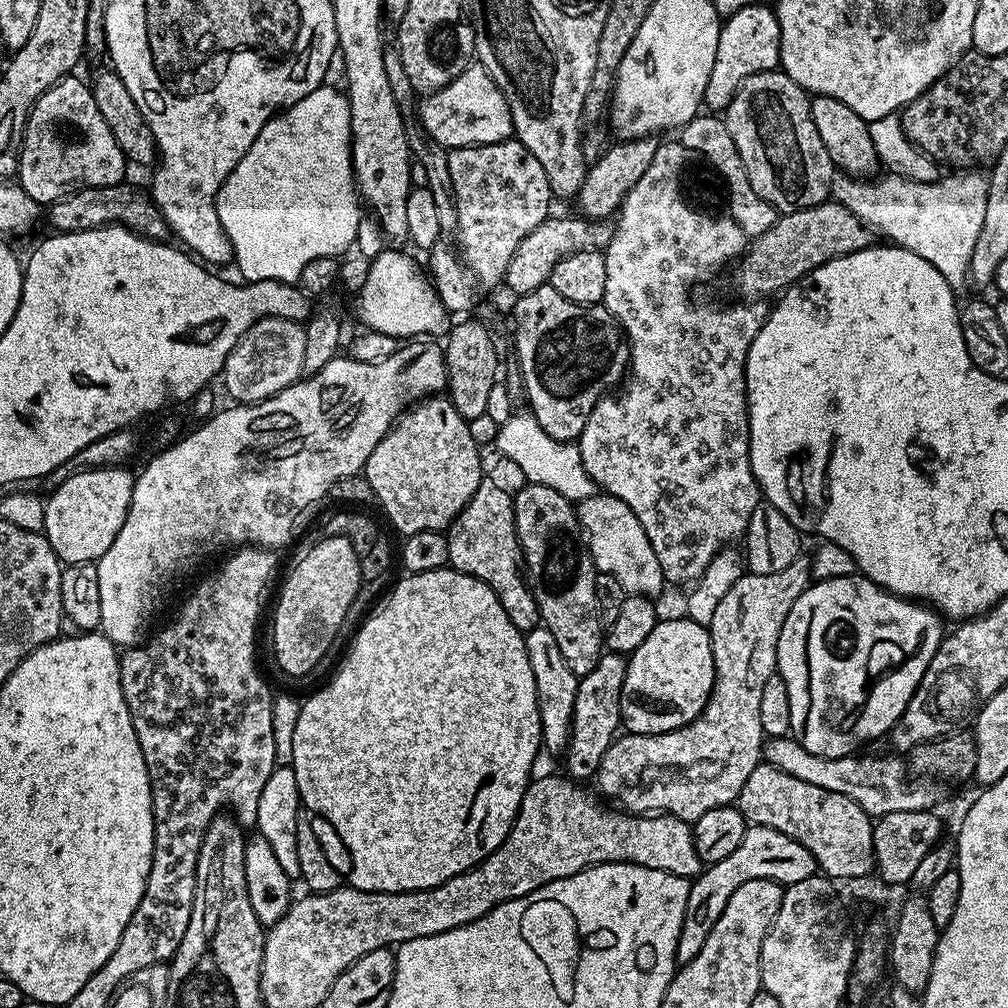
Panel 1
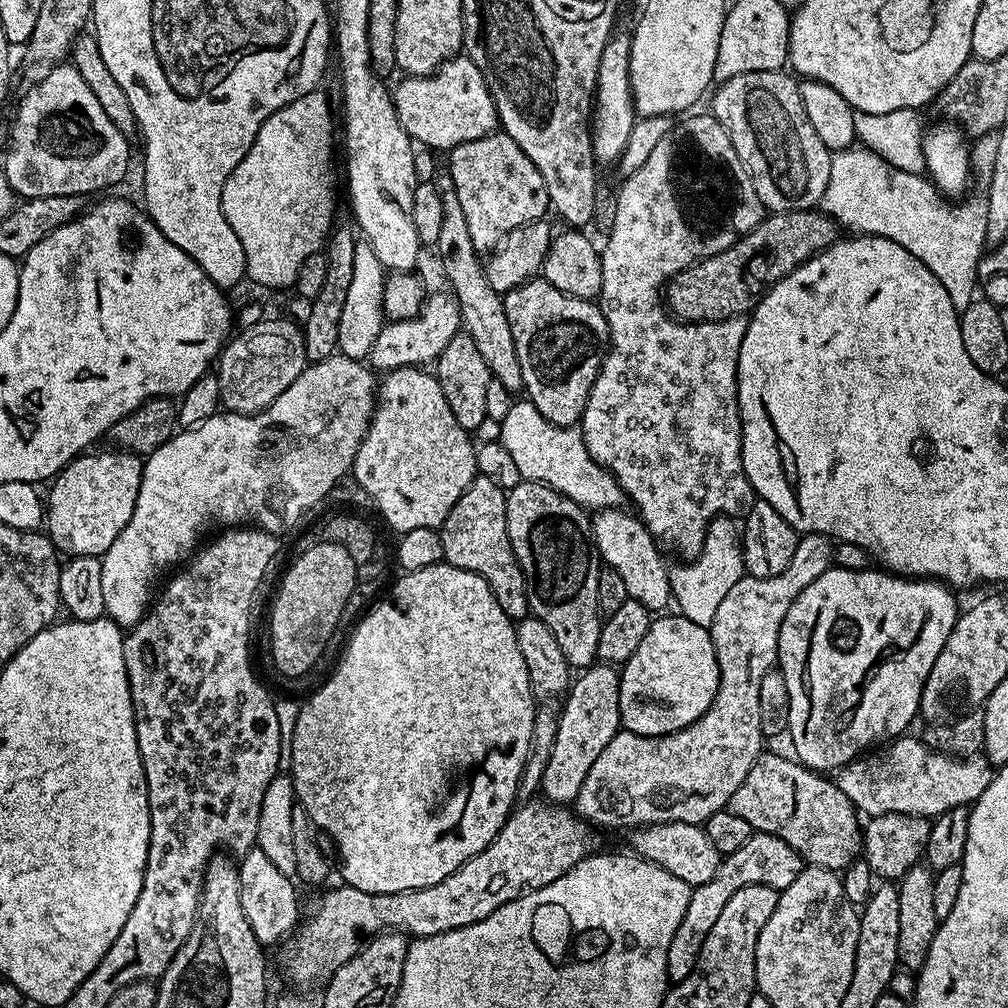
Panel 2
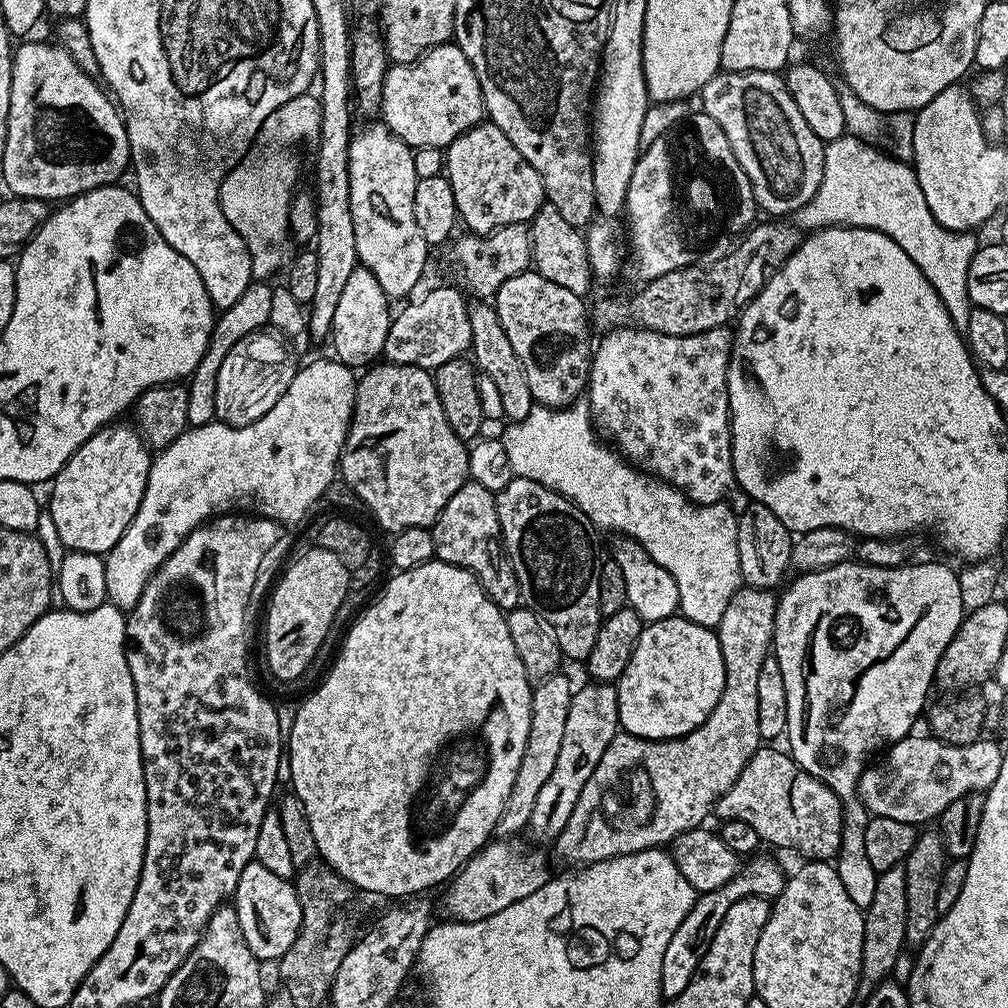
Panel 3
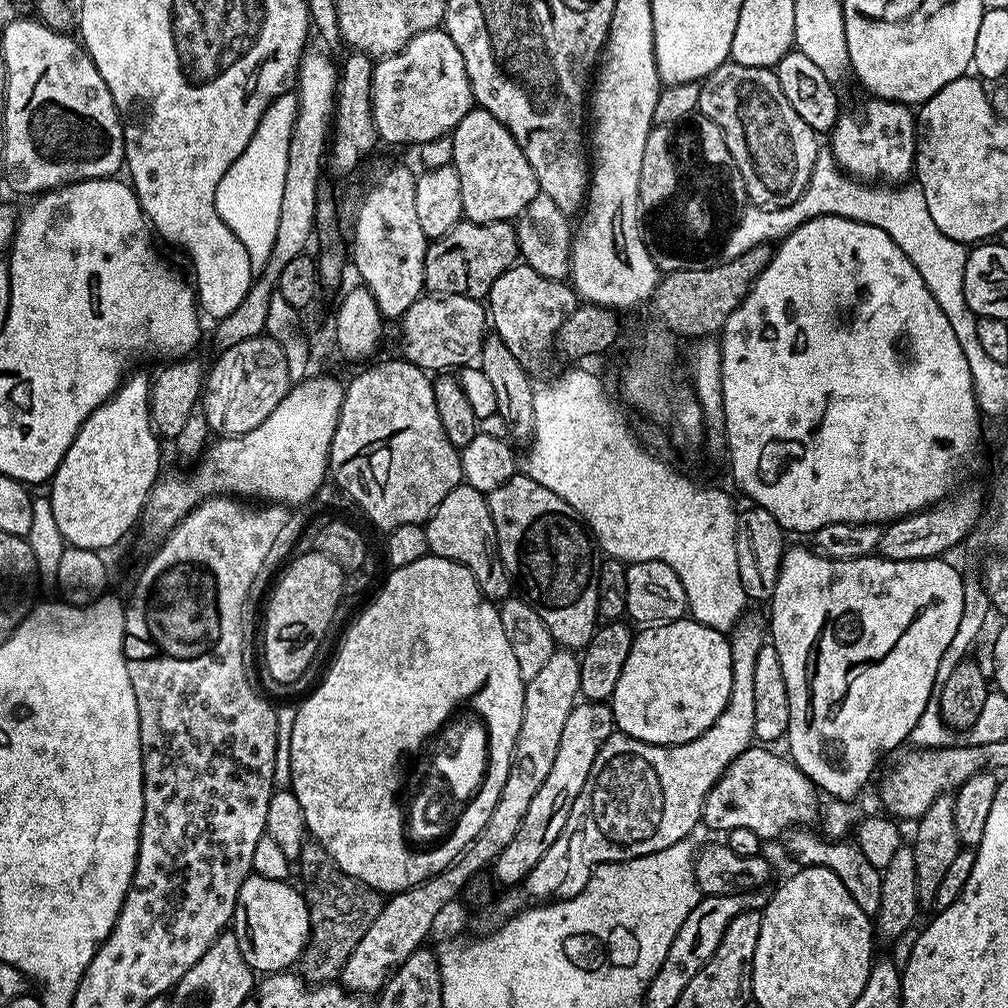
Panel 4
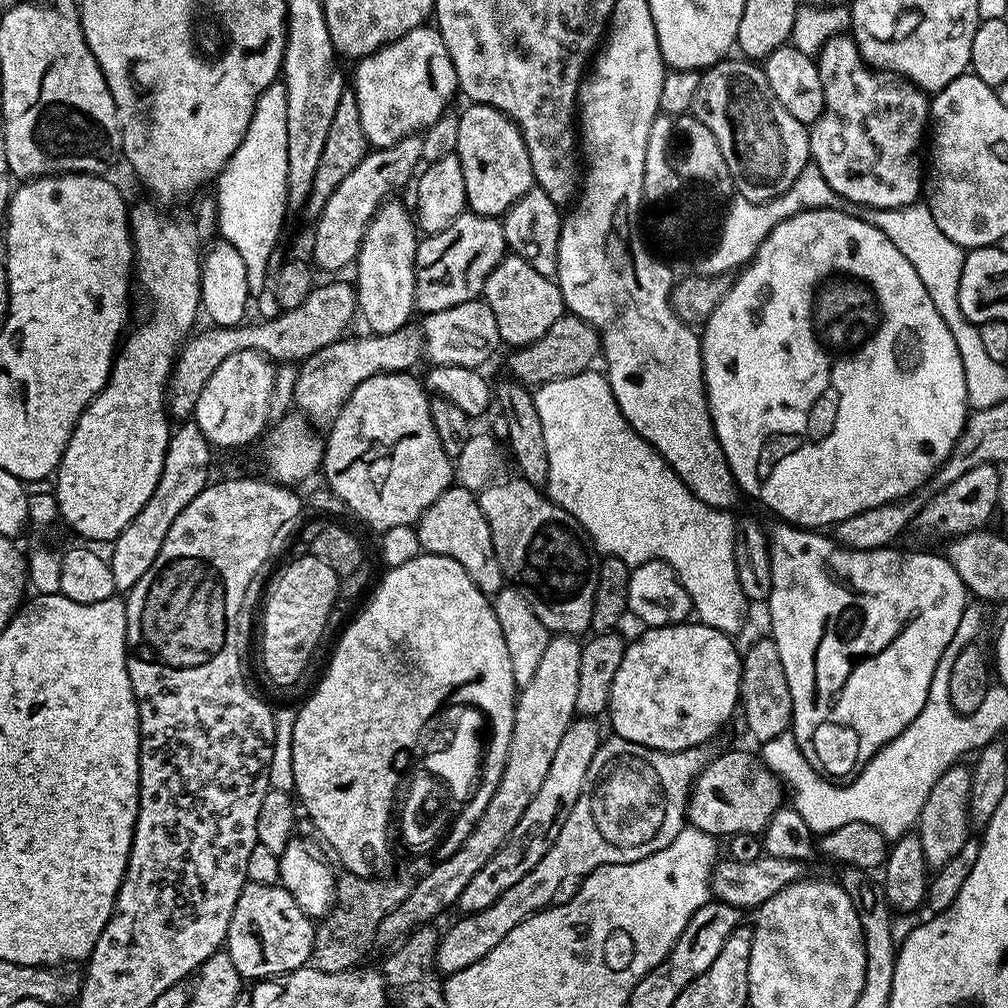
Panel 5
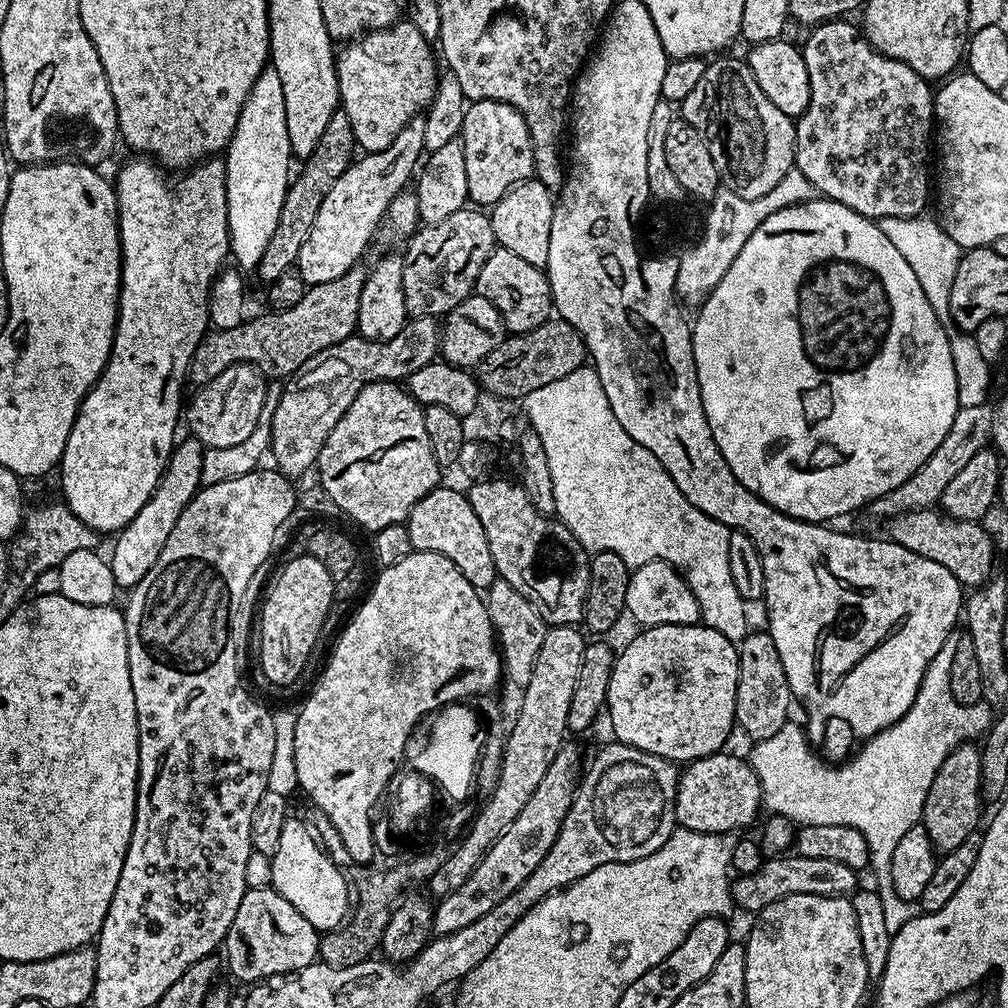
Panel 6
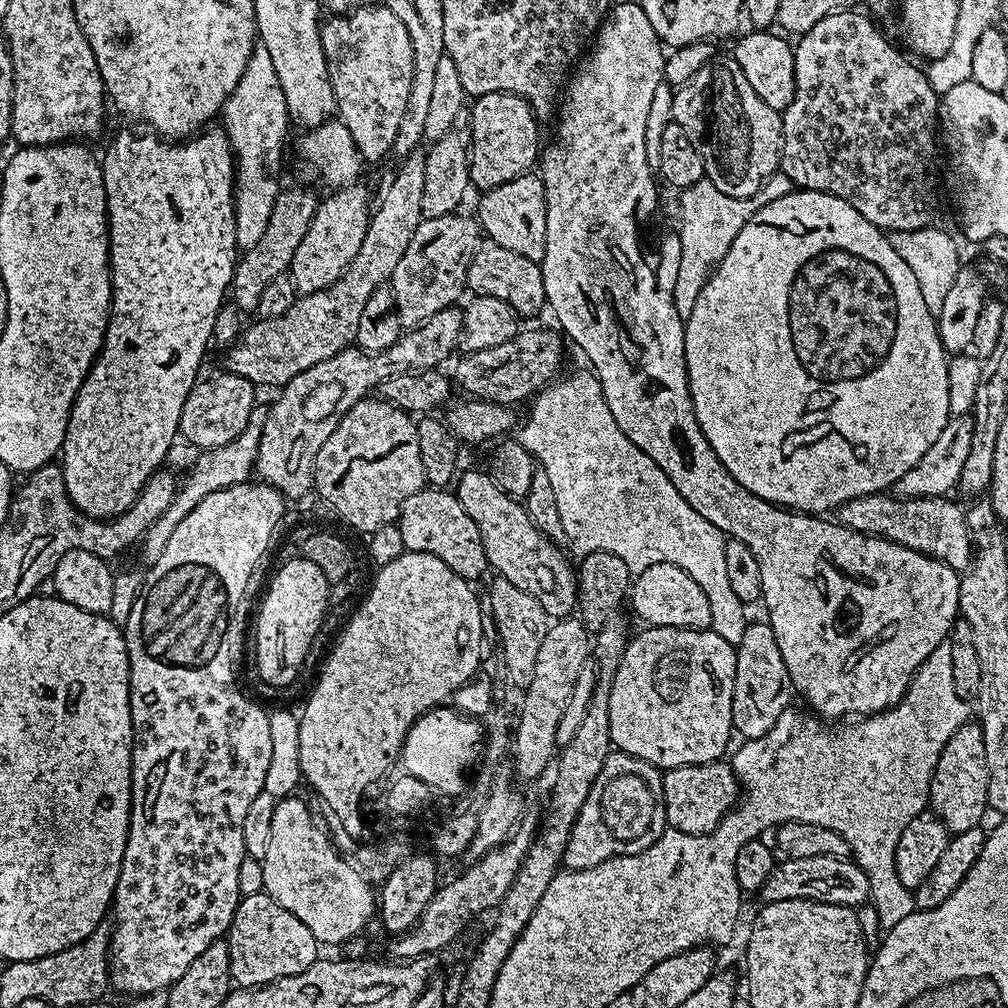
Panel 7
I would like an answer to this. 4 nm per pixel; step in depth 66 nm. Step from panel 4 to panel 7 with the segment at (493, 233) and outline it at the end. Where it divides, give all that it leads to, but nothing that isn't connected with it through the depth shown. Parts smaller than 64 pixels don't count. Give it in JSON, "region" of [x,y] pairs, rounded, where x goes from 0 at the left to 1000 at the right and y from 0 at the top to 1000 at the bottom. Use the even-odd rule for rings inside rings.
{"region":[[[449,212],[420,218],[411,231],[403,252],[399,252],[387,279],[392,310],[402,326],[414,325],[435,308],[447,306],[456,293],[461,293],[464,269],[470,252],[478,244],[478,227],[471,217]]]}

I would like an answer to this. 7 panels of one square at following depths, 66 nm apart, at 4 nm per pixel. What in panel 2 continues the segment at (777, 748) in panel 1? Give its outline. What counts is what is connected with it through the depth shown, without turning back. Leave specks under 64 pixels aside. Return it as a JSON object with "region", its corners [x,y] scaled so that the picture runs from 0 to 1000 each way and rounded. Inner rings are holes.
{"region":[[[897,728],[860,748],[854,748],[831,766],[831,777],[835,788],[843,792],[850,807],[864,812],[875,808],[907,808],[928,812],[937,806],[967,798],[968,794],[982,780],[986,769],[985,759],[975,749],[939,750],[918,740],[916,733]]]}

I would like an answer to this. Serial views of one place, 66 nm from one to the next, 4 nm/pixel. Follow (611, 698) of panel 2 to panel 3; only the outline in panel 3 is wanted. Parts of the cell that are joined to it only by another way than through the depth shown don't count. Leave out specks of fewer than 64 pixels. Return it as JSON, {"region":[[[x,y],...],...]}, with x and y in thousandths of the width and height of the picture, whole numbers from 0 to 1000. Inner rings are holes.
{"region":[[[583,677],[580,683],[572,682],[567,688],[565,704],[562,708],[562,725],[558,731],[558,740],[554,740],[554,756],[550,756],[550,764],[546,772],[542,772],[542,780],[534,788],[534,796],[530,796],[530,808],[522,822],[534,836],[551,834],[552,830],[565,815],[565,808],[569,808],[569,800],[573,796],[573,788],[577,788],[577,780],[585,776],[585,768],[589,768],[589,760],[601,748],[601,740],[613,729],[615,709],[613,708],[613,688],[611,679]]]}

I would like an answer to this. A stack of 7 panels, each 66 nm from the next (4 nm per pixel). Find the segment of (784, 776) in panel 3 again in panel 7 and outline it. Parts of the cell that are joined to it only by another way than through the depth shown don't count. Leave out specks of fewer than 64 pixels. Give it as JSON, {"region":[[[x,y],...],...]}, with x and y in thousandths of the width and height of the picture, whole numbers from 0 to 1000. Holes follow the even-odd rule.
{"region":[[[717,753],[709,754],[703,758],[686,758],[685,760],[673,760],[662,763],[657,770],[659,776],[659,803],[663,813],[663,820],[671,821],[674,825],[688,827],[689,829],[699,829],[701,825],[707,825],[719,810],[729,803],[732,791],[736,783],[734,775],[725,757]]]}

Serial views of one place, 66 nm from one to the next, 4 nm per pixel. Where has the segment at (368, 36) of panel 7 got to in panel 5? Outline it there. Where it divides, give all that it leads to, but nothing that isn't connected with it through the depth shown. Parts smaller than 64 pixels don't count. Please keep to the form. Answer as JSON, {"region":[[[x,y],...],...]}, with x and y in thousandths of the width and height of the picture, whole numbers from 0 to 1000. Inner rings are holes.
{"region":[[[418,26],[399,34],[399,38],[395,38],[391,43],[382,44],[365,56],[356,57],[354,63],[357,64],[353,67],[351,90],[356,116],[362,137],[373,149],[391,145],[399,137],[414,134],[418,129],[431,125],[440,112],[445,110],[444,102],[454,95],[450,62],[442,50],[442,42],[429,26]]]}

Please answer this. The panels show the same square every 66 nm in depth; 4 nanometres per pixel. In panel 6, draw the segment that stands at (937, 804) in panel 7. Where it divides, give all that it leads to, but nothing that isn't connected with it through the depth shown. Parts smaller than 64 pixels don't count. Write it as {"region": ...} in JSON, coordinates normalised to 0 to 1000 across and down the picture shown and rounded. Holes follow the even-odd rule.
{"region":[[[957,736],[940,746],[940,751],[931,760],[927,776],[919,788],[915,816],[930,846],[936,847],[948,842],[956,832],[973,820],[972,773],[974,772],[974,752],[972,742],[967,737]]]}

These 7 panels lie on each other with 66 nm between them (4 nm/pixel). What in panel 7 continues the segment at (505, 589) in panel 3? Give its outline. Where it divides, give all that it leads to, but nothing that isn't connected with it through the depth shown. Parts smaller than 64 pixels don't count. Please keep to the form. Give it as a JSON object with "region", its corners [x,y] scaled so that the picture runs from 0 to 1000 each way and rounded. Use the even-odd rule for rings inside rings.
{"region":[[[422,482],[417,487],[407,490],[403,498],[399,498],[397,515],[399,538],[406,548],[422,548],[431,550],[431,554],[438,554],[450,569],[465,577],[485,566],[482,546],[478,546],[478,530],[474,530],[474,522],[470,522],[470,514],[462,510],[458,498],[454,498],[451,487],[441,486],[437,482]]]}

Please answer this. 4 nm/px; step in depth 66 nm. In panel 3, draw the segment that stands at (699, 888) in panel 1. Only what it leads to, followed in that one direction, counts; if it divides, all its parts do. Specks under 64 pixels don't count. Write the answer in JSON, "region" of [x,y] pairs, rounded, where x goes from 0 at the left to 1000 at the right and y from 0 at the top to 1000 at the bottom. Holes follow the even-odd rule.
{"region":[[[747,848],[735,860],[734,866],[724,875],[720,875],[720,879],[707,885],[691,888],[685,907],[681,907],[681,911],[677,911],[677,919],[673,919],[673,923],[669,923],[669,931],[665,931],[665,938],[661,938],[661,946],[657,946],[656,989],[672,988],[677,986],[677,982],[681,982],[681,978],[685,978],[685,974],[690,968],[692,958],[708,931],[708,923],[712,923],[712,919],[716,919],[716,911],[720,911],[720,903],[724,903],[724,899],[728,899],[728,895],[741,889],[755,889],[756,892],[765,894],[774,888],[778,881],[780,865],[774,862],[772,854],[754,848]]]}

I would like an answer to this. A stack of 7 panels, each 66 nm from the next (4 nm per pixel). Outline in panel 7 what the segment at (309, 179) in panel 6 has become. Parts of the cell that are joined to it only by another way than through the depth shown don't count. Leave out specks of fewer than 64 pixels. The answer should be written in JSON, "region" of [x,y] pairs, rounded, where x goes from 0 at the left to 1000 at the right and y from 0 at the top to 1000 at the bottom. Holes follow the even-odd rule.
{"region":[[[283,186],[274,194],[272,208],[268,208],[268,220],[264,220],[264,228],[260,236],[252,240],[252,244],[241,247],[234,266],[230,270],[228,298],[238,307],[239,311],[253,311],[256,296],[260,296],[264,283],[276,272],[286,270],[292,260],[292,252],[304,236],[304,228],[308,228],[308,220],[313,211],[315,194],[306,187]]]}

